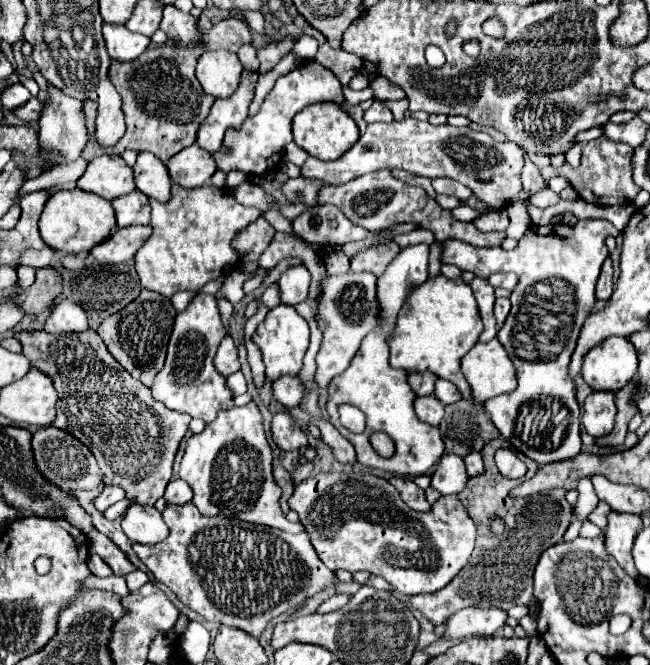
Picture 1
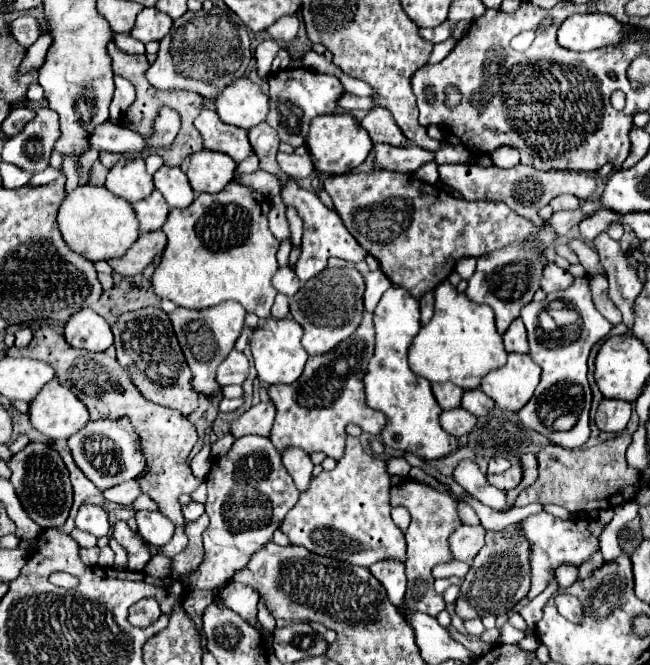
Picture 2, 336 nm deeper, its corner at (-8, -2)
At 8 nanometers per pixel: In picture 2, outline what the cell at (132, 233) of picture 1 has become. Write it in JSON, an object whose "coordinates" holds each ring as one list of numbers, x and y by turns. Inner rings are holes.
{"coordinates":[[162,230,146,232,140,234,140,238,132,244,128,254,124,254,122,258,108,260,108,264,122,276,134,276,142,272,148,264,152,264,152,260,158,254,162,254,164,248,166,248,166,234]]}

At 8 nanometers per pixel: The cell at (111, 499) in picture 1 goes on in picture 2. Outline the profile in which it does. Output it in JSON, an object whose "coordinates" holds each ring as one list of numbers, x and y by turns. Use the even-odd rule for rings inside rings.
{"coordinates":[[82,504,76,516,76,528,94,534,96,538,108,536,110,534,110,522,108,514,104,512,102,506,92,506,92,504]]}

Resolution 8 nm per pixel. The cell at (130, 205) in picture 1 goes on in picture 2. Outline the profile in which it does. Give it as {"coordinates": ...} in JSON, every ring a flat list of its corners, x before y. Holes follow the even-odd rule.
{"coordinates":[[154,190,148,198,136,202,134,210,140,220,140,232,160,230,168,218,168,212,170,212,164,196,158,190]]}

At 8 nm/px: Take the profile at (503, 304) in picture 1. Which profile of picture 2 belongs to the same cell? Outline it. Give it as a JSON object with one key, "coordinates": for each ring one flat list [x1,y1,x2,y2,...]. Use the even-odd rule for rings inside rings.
{"coordinates":[[514,320,508,328,508,332,502,336,504,338,504,346,508,352,520,352,526,354,528,352,528,340,526,340,526,328,522,324,522,320]]}

